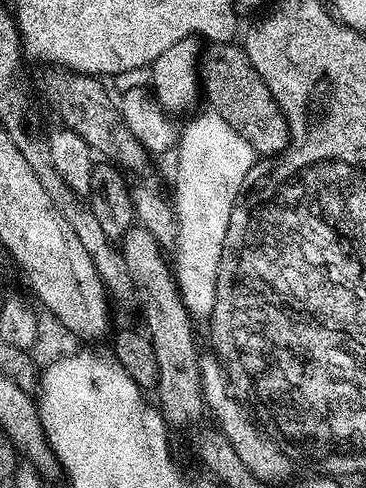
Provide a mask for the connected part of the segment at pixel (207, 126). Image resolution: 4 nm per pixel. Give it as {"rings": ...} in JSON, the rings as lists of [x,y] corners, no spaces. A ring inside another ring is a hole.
{"rings":[[[211,107],[198,114],[194,120],[183,124],[183,134],[177,137],[177,200],[175,196],[175,211],[177,214],[177,264],[175,260],[175,279],[181,290],[181,298],[185,308],[195,318],[210,317],[217,301],[217,275],[219,274],[219,258],[221,247],[227,234],[227,226],[231,218],[231,210],[236,206],[245,187],[247,174],[253,165],[258,163],[257,151],[232,128],[231,122],[224,120]]]}

